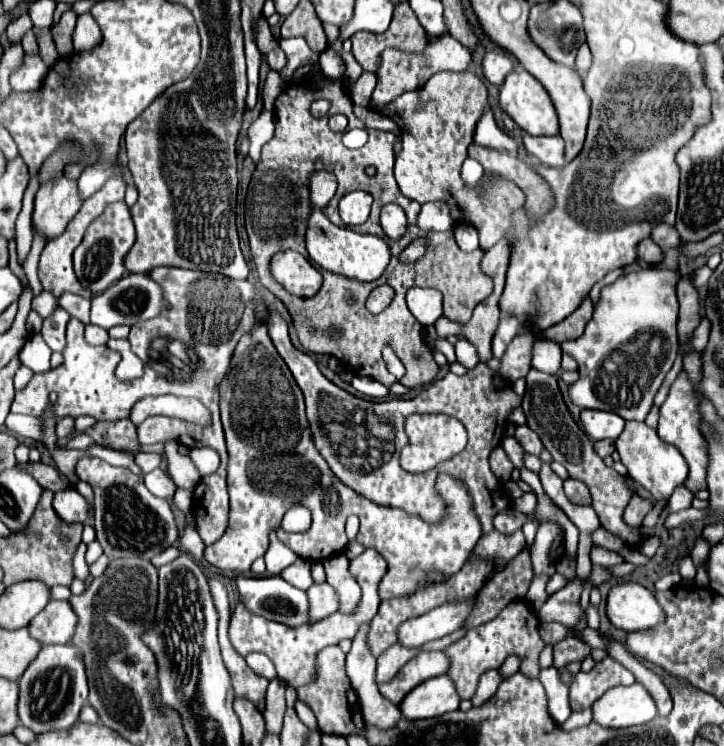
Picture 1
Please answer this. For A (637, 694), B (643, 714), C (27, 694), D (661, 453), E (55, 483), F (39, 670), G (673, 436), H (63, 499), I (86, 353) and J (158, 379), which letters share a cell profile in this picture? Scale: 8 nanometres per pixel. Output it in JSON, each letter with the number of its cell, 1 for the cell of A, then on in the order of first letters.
{"A":1,"B":1,"C":2,"D":3,"E":4,"F":2,"G":5,"H":6,"I":7,"J":7}

